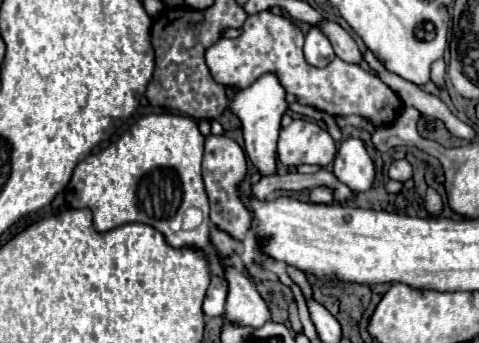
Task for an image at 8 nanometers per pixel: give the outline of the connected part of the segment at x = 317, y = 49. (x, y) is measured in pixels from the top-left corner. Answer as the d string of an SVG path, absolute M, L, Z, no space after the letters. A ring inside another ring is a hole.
M311 27L309 33L305 35L303 49L305 49L305 61L313 67L325 67L335 59L329 39L317 27Z

